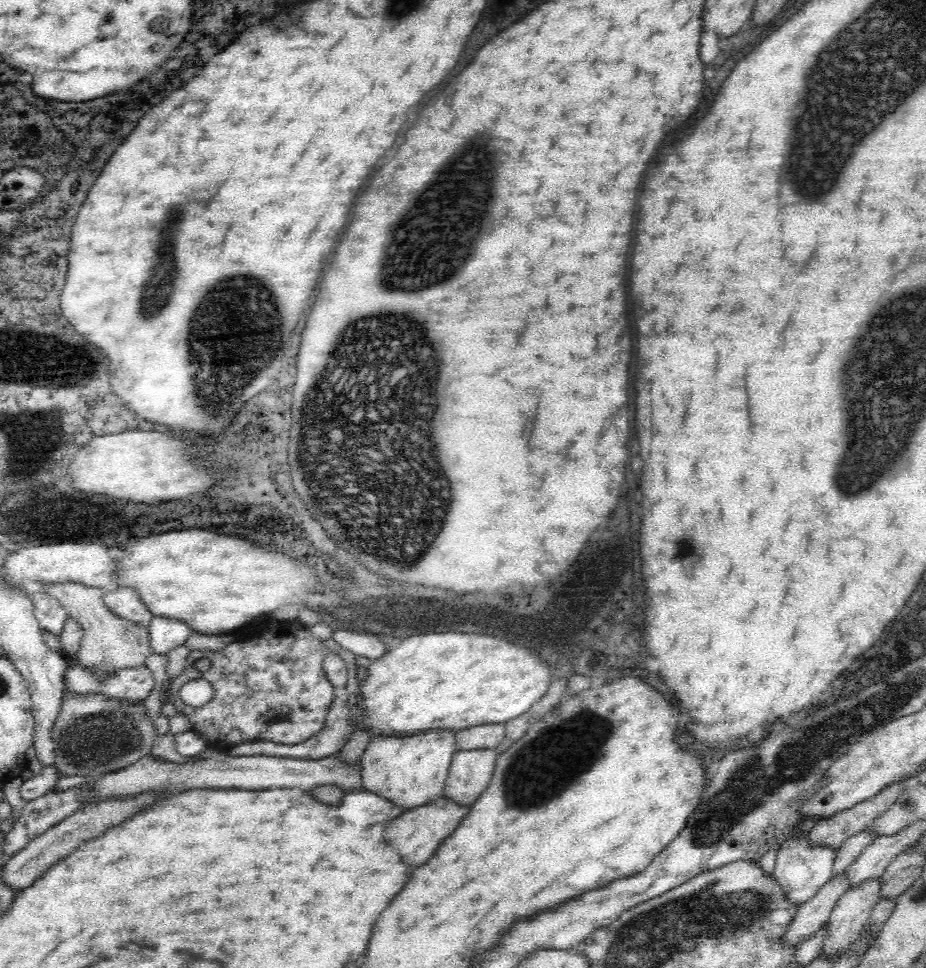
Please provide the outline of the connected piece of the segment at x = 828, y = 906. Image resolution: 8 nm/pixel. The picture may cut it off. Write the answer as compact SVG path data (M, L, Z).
M845 872L832 876L812 898L796 909L788 930L783 934L785 944L808 940L826 920L829 920L836 900L849 888L848 880Z

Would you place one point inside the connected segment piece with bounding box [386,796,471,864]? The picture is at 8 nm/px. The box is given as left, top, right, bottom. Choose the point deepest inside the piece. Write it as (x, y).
(416, 832)

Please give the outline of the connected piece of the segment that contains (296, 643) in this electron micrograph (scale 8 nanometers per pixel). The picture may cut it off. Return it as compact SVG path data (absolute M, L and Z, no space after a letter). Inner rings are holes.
M269 619L257 633L230 643L221 651L192 651L184 670L171 682L169 702L176 706L177 712L187 715L193 730L202 735L206 743L240 745L266 740L281 745L295 745L308 740L325 725L331 704L339 693L325 676L323 660L326 653L320 640L297 622ZM202 659L209 660L209 669L206 671L195 667L196 662ZM198 679L212 684L214 694L204 706L190 706L183 702L179 690L186 682Z

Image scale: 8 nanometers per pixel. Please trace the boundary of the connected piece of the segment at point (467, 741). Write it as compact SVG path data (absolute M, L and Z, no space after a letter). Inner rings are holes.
M504 723L482 724L459 730L455 736L457 750L492 749L504 740Z

